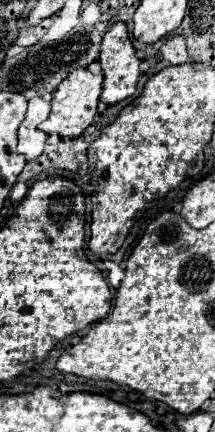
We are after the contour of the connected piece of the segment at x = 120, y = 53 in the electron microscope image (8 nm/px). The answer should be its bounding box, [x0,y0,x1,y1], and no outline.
[99,22,141,104]

